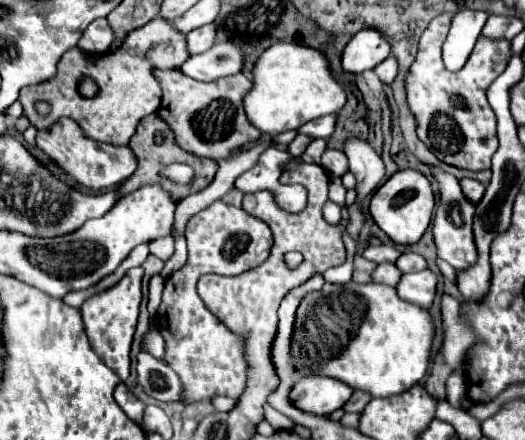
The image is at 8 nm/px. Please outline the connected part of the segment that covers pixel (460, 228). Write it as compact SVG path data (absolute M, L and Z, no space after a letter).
M432 167L434 177L440 183L440 191L442 191L442 199L436 207L436 217L434 217L434 239L436 239L436 247L438 247L438 257L444 259L446 263L450 263L456 271L464 271L468 269L472 263L476 263L478 259L478 251L474 245L474 235L472 235L472 217L474 217L474 205L462 195L458 179Z

